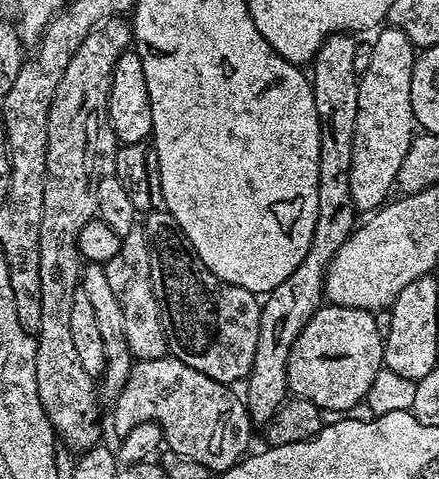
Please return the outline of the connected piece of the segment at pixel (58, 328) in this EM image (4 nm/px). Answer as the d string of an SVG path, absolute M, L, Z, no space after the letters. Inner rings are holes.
M112 18L105 20L99 24L85 38L85 42L81 42L81 46L77 50L77 54L73 54L73 58L69 62L69 66L65 66L65 74L61 78L61 82L55 91L55 97L51 103L49 110L49 146L47 147L47 177L45 178L45 206L41 214L41 322L39 323L39 331L37 333L37 392L41 398L41 404L45 406L47 417L51 420L51 424L55 427L56 437L60 441L63 440L71 448L79 448L78 450L86 450L94 448L100 443L99 440L99 396L95 393L95 384L97 388L96 377L90 376L85 370L85 366L81 366L81 358L77 354L73 343L73 337L69 331L69 317L73 311L73 298L76 292L81 288L81 257L79 255L79 235L85 227L85 222L96 219L98 213L98 187L106 176L112 175L115 170L115 153L117 151L117 141L115 139L115 131L109 122L109 94L111 93L111 79L115 73L117 66L117 58L121 58L121 54L128 51L133 44L133 28L130 23L127 24L123 18Z

